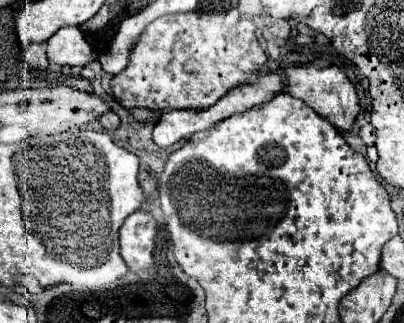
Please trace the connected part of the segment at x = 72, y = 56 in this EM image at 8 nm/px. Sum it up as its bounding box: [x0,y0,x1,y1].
[47,27,95,67]

